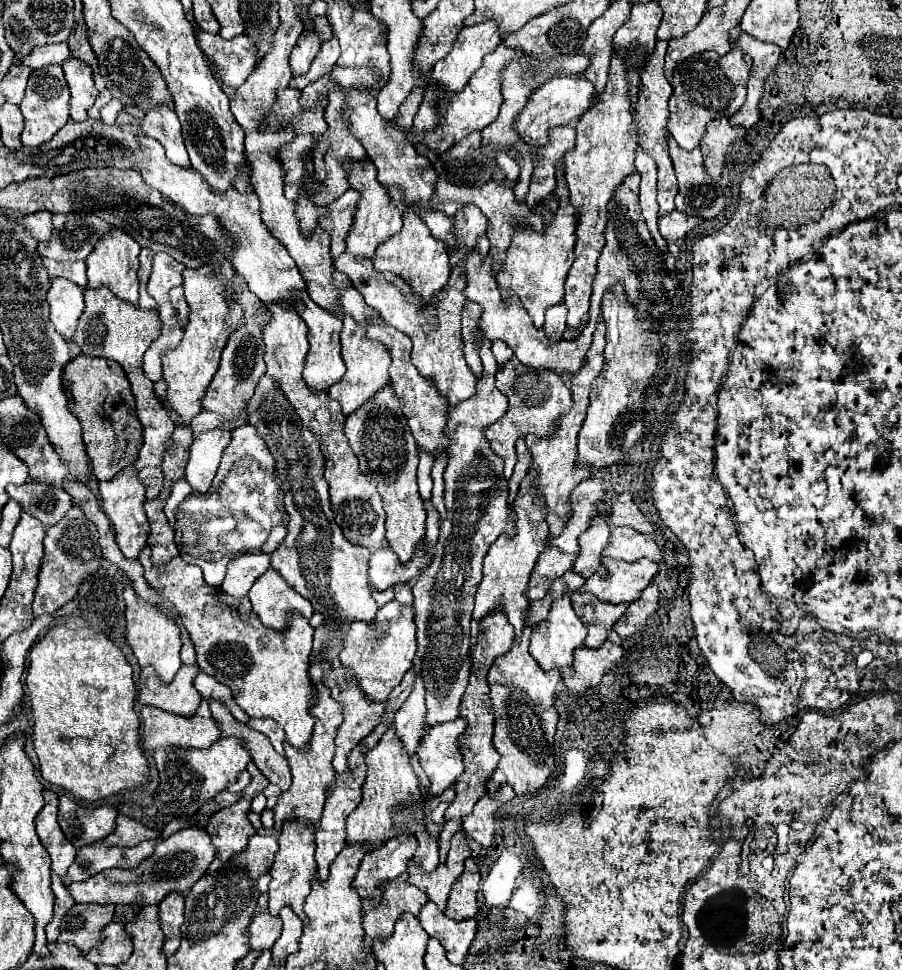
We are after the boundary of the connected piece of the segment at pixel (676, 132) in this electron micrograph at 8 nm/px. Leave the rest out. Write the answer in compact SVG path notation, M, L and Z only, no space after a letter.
M739 26L730 30L729 36L733 42L729 54L717 56L715 52L699 52L681 62L681 66L673 72L673 94L669 100L671 120L667 126L669 134L683 150L695 150L701 144L707 122L713 118L730 117L743 106L753 60L734 43L741 34L743 30Z

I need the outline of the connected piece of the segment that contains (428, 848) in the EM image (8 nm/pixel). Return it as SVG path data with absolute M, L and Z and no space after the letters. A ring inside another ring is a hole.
M427 828L419 830L417 832L417 842L419 842L419 848L415 850L411 862L417 862L423 870L433 870L439 866L439 846L437 842L429 836Z

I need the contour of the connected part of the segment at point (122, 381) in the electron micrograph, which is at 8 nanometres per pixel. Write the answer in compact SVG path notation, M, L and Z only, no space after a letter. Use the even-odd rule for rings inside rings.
M79 354L65 366L63 382L71 384L69 408L81 422L83 442L85 442L87 456L93 466L93 476L99 482L109 480L123 468L131 466L137 460L137 454L143 446L143 430L135 416L135 398L131 394L129 380L117 362ZM127 424L129 424L129 432L133 434L133 440L129 440L129 444L127 444L127 440L119 442Z

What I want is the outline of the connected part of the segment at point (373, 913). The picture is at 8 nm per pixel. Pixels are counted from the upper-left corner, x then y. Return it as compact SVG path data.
M407 874L397 876L393 882L385 886L383 902L373 906L371 902L363 900L363 930L365 930L365 952L371 952L375 940L385 940L393 934L393 926L401 914L411 912L419 916L421 906L427 902L427 894L419 888L409 886Z

